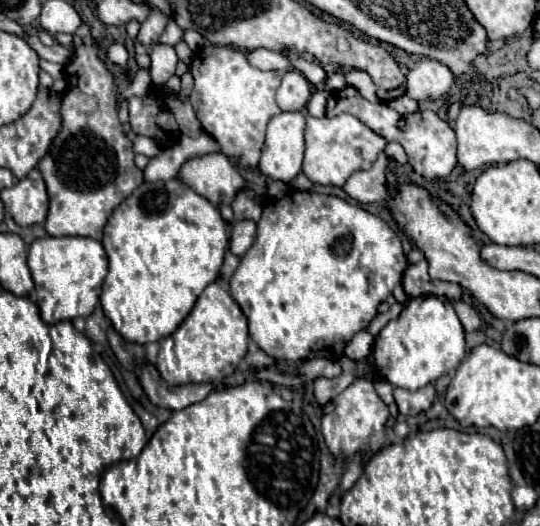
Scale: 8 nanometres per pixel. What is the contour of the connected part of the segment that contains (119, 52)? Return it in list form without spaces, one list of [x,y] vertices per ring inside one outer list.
[[[112,43],[110,47],[108,47],[108,59],[112,61],[112,63],[116,63],[116,65],[124,65],[124,63],[128,63],[128,49],[124,47],[124,45],[120,45],[120,43]]]

